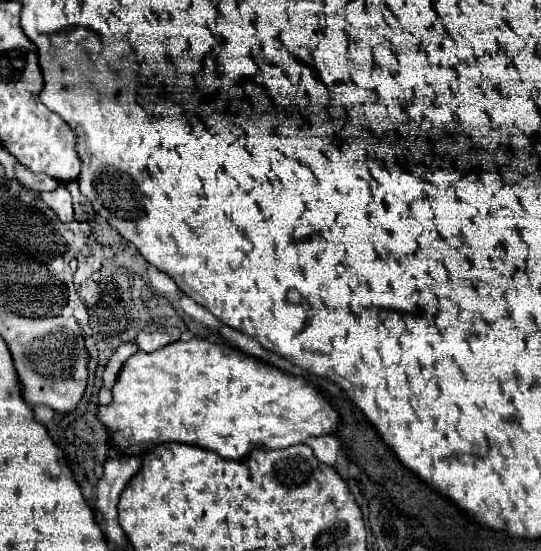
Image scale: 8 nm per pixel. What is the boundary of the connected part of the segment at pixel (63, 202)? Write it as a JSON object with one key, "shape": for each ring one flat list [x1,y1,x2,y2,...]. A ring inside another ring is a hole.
{"shape":[[61,184,57,190,53,192,43,192,41,194,43,202,55,210,55,214,59,216,61,222,71,222,73,220,73,204,71,204,71,194,65,188,65,184]]}

